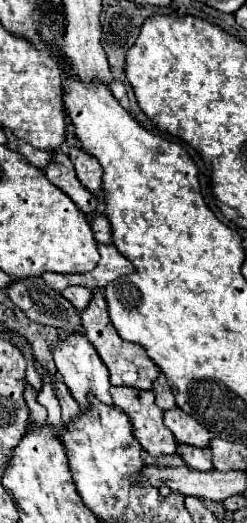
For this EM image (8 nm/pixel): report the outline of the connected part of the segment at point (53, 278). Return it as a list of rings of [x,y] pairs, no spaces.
[[[99,244],[101,260],[95,270],[85,274],[57,274],[57,272],[45,272],[43,280],[53,290],[65,290],[65,286],[85,286],[85,288],[103,288],[107,282],[121,278],[125,274],[131,274],[135,266],[113,246],[113,244]]]

